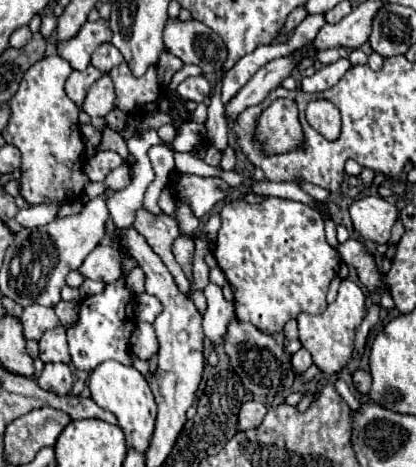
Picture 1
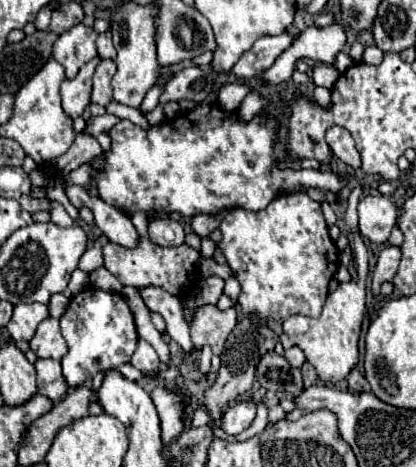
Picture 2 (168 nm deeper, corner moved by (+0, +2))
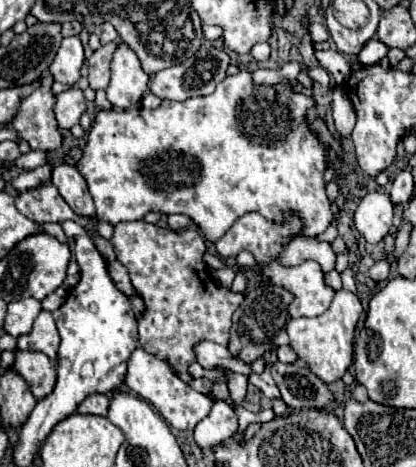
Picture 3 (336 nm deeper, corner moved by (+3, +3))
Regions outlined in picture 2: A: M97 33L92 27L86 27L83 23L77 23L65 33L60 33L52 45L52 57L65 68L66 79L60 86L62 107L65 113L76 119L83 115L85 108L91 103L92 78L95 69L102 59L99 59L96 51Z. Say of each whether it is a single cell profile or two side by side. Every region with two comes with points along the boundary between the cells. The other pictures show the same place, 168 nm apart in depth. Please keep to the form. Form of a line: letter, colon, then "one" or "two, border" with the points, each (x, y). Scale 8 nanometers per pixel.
A: two, border (96, 55), (74, 76), (66, 78)

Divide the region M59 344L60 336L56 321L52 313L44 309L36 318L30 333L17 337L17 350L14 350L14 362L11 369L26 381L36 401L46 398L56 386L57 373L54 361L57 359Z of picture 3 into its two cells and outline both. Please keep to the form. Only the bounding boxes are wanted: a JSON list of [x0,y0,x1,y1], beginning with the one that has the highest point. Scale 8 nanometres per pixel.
[[17,309,60,361],[11,350,56,401]]

